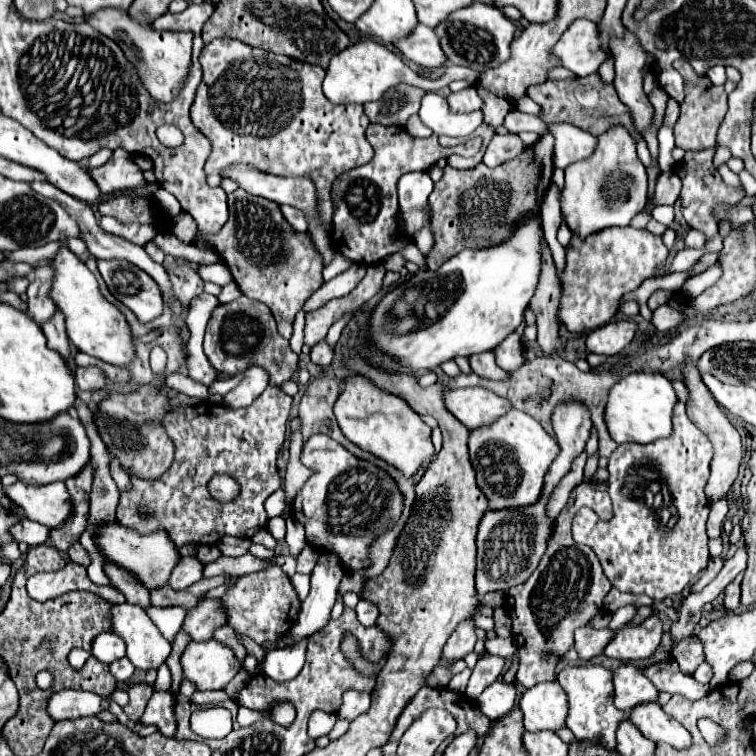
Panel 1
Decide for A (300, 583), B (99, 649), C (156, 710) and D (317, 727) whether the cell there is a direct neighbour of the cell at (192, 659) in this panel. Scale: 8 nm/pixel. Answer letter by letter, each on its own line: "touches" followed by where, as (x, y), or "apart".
A: apart
B: apart
C: apart
D: apart

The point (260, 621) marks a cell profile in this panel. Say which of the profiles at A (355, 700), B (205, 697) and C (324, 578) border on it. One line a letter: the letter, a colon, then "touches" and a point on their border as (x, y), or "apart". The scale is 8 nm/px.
A: apart
B: apart
C: touches (296, 618)

